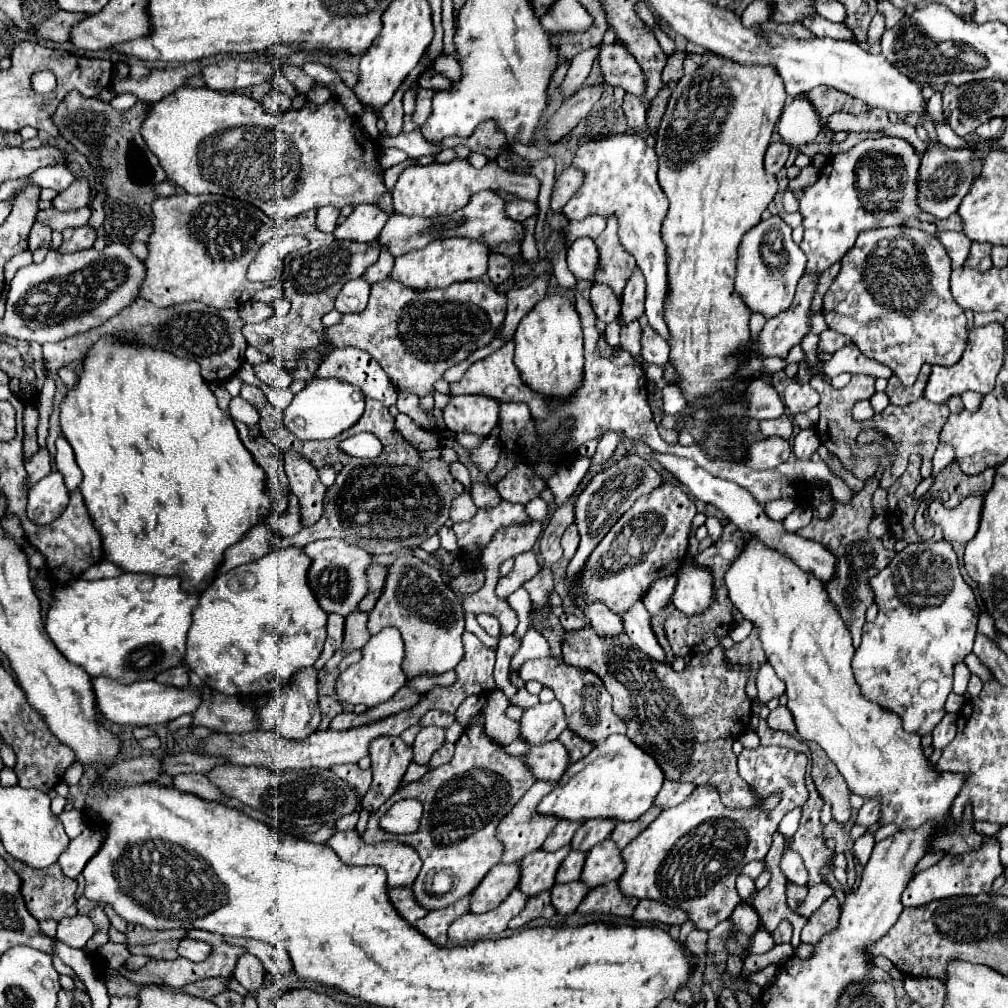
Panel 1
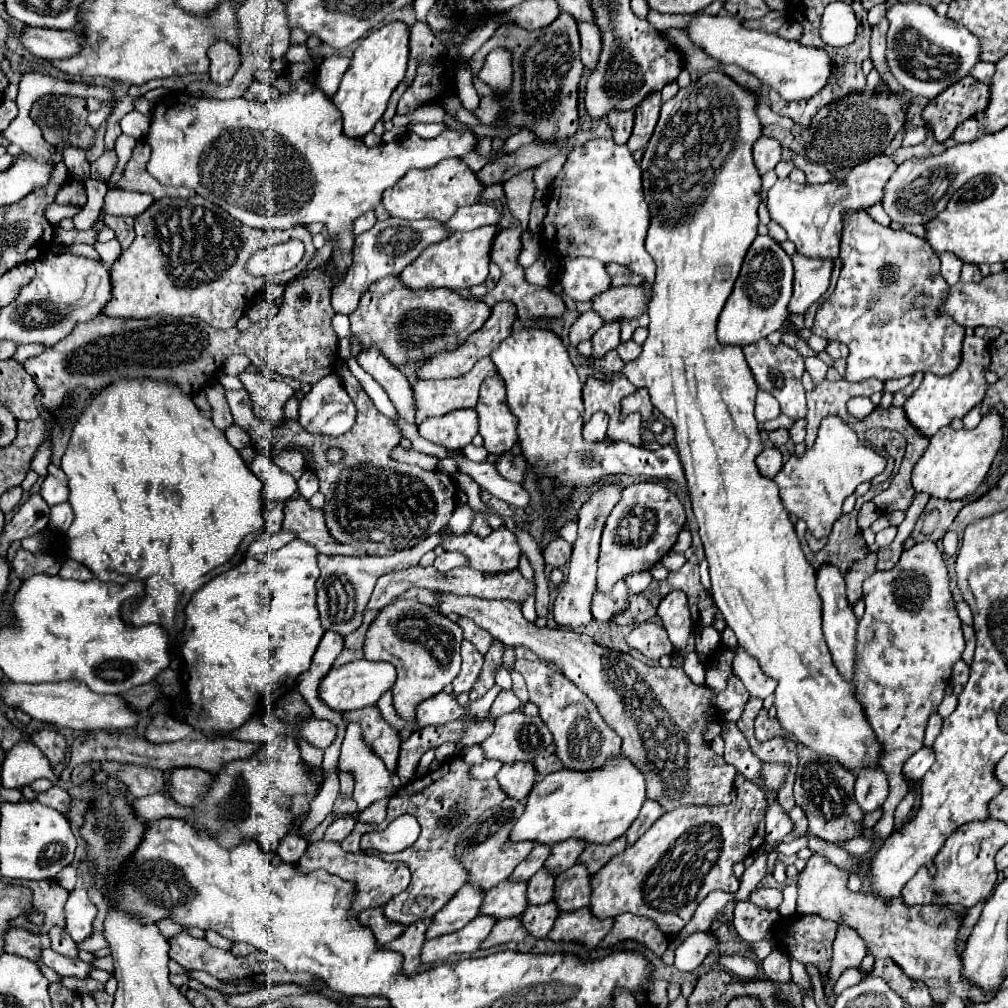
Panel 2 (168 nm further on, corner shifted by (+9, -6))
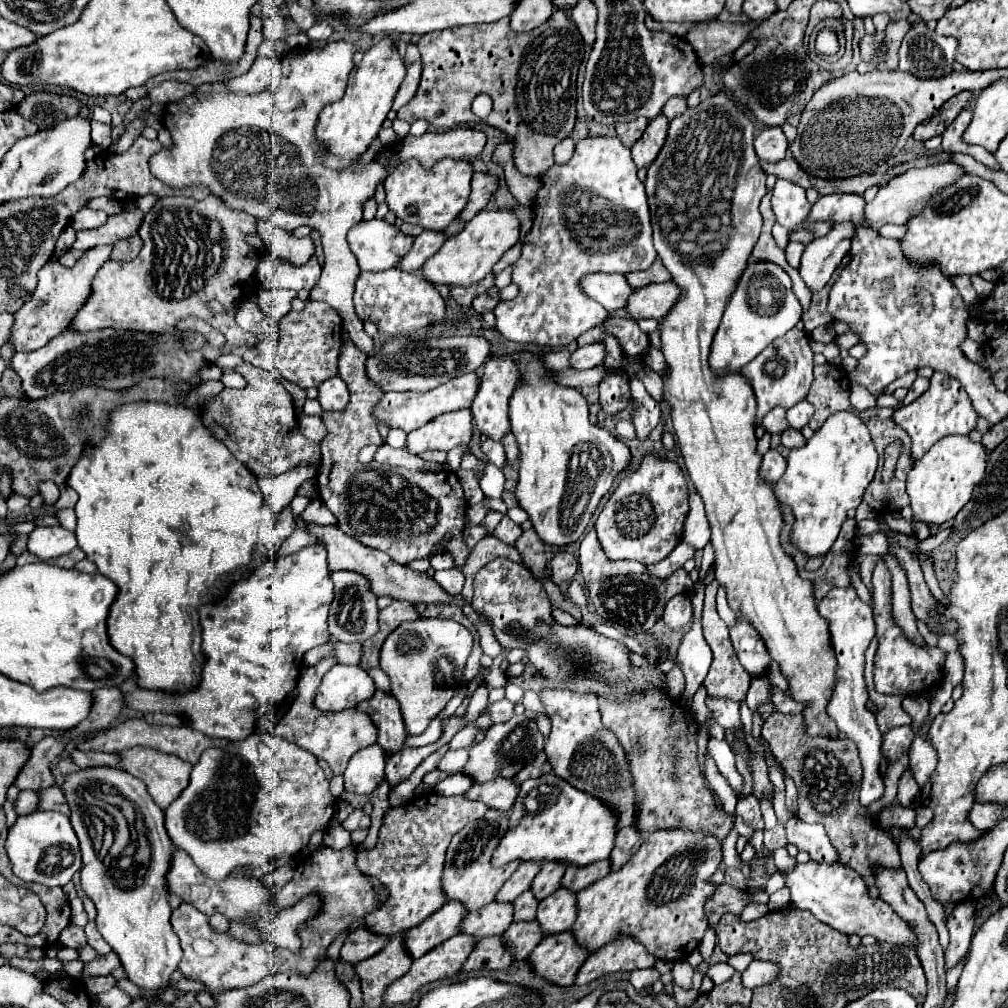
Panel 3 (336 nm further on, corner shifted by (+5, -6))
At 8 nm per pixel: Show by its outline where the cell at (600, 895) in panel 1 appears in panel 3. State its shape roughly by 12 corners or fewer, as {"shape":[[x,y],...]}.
{"shape":[[570,931],[544,937],[526,959],[534,973],[572,985],[588,957]]}

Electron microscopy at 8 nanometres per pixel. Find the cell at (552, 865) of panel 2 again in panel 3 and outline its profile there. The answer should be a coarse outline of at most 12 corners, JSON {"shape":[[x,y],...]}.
{"shape":[[544,863],[530,891],[544,899],[560,887],[566,867]]}

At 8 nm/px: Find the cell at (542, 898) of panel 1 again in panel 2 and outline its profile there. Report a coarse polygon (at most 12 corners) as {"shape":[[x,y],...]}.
{"shape":[[520,917],[500,919],[482,949],[522,941],[528,931]]}

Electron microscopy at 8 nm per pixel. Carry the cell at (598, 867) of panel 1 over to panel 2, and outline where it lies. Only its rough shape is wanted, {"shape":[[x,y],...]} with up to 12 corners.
{"shape":[[576,863],[556,877],[554,901],[562,911],[586,907],[592,875]]}

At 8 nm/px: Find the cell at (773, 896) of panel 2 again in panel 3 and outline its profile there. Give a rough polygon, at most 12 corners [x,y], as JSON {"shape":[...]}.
{"shape":[[718,885],[704,903],[714,927],[724,913],[740,913],[748,901],[766,903],[764,891],[742,893]]}

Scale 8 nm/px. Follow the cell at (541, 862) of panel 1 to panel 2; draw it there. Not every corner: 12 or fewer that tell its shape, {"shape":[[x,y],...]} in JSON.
{"shape":[[506,879],[486,891],[480,913],[522,915],[526,881]]}

